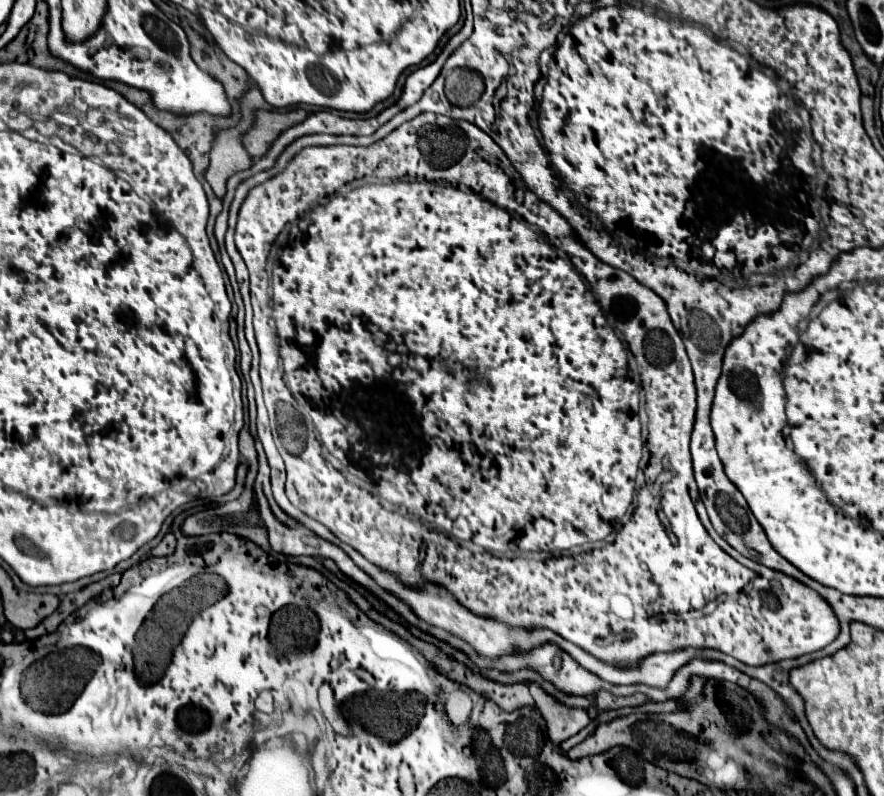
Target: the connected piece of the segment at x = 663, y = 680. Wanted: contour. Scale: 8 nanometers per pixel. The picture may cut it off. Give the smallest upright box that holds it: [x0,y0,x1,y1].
[591,649,709,687]

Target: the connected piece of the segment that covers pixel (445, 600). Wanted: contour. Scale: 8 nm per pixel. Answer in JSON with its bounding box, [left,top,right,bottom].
[353,551,591,661]

